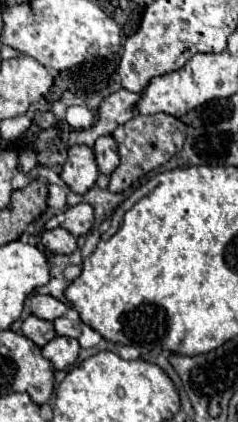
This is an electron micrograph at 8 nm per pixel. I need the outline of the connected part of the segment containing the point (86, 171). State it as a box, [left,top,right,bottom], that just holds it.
[61,146,99,194]

